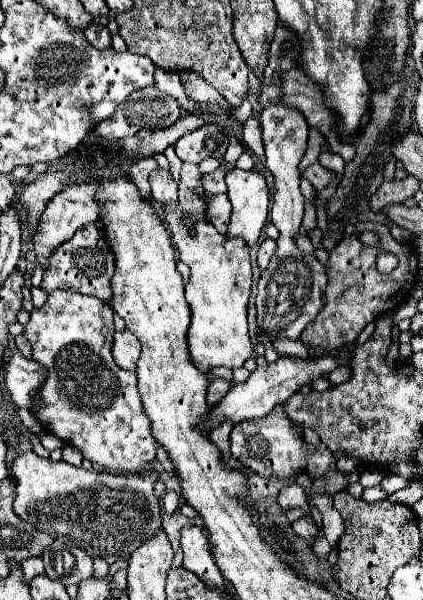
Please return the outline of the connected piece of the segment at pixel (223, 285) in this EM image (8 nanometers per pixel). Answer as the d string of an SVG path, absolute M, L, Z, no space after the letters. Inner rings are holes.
M184 163L182 165L182 177L178 181L178 203L168 205L164 203L164 223L170 231L172 243L178 251L178 257L190 267L192 275L186 283L186 301L192 307L192 323L188 329L188 349L190 357L196 363L200 371L210 371L210 367L222 365L228 369L242 367L242 363L252 355L252 343L248 337L248 323L246 323L246 305L250 297L252 285L252 265L250 265L250 249L242 237L228 237L222 233L216 233L212 223L208 221L206 207L208 207L208 193L202 187L202 173L198 165Z

